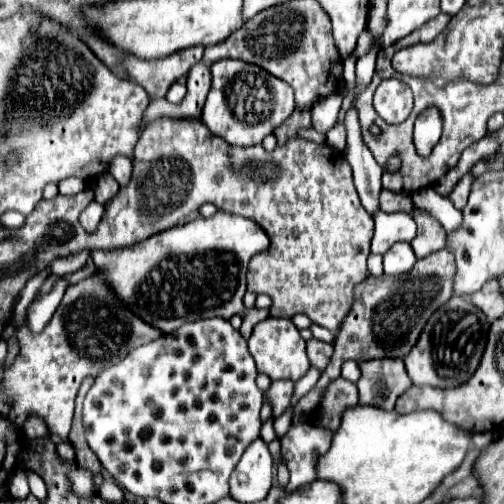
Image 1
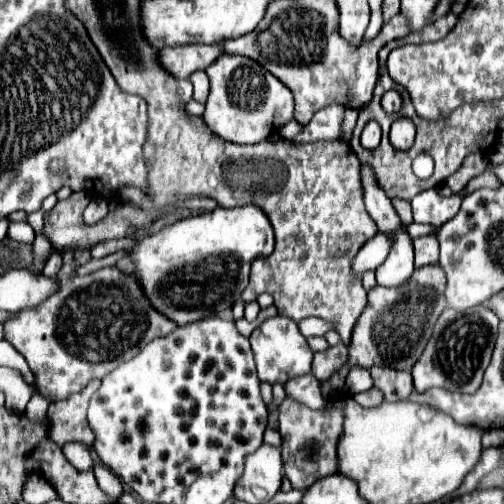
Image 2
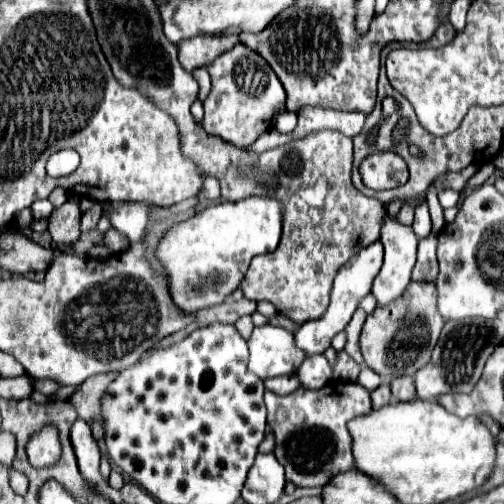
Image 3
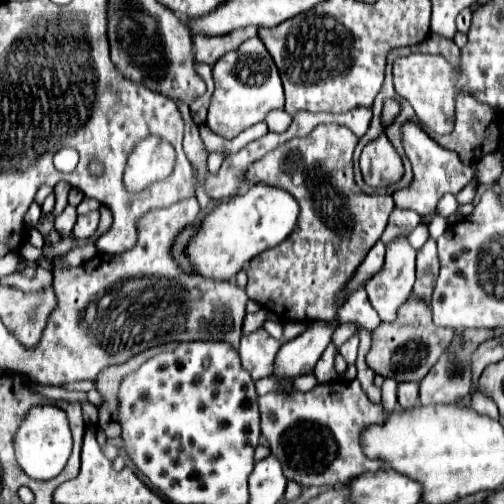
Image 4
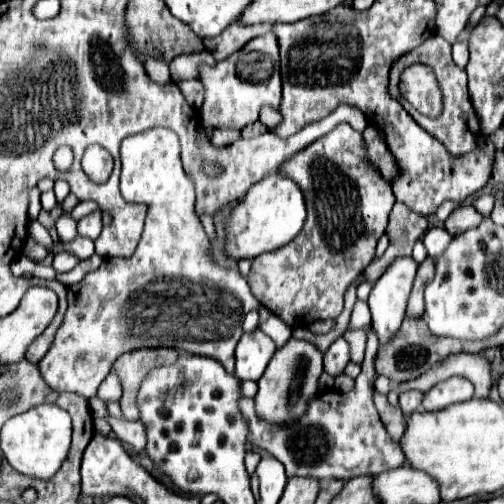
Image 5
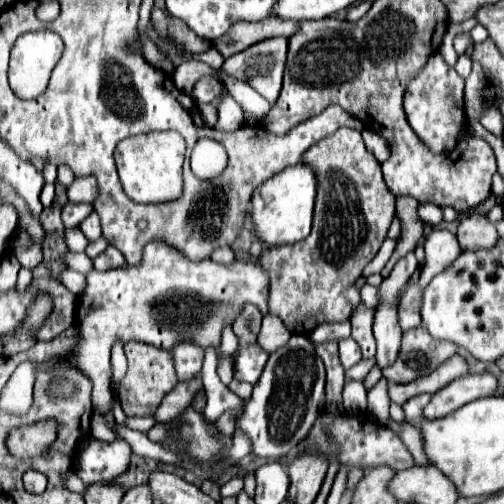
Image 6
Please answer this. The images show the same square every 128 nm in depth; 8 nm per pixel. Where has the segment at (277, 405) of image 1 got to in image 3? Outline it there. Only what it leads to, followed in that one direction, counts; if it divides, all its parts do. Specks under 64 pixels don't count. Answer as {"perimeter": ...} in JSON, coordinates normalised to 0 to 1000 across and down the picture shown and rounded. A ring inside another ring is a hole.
{"perimeter":[[[631,702],[631,706],[607,710],[603,722],[591,730],[587,746],[591,746],[595,770],[631,774],[631,770],[643,770],[651,762],[651,754],[659,754],[659,730],[655,730],[647,706]]]}

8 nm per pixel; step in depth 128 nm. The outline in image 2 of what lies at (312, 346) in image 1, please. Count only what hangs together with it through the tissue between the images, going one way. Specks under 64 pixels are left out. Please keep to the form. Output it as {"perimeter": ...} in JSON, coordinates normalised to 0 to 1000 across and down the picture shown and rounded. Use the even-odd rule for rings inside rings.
{"perimeter":[[[679,679],[671,687],[647,690],[643,698],[623,698],[619,742],[631,754],[651,754],[651,746],[659,746],[659,738],[667,738],[687,718],[687,710],[690,710],[690,694]]]}

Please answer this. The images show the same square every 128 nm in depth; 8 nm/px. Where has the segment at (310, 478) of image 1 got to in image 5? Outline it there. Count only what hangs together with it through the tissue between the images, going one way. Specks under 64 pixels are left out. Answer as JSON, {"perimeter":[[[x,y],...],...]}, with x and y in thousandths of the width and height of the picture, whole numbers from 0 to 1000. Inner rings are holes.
{"perimeter":[[[734,651],[722,726],[710,750],[702,754],[702,770],[687,782],[679,782],[667,770],[647,770],[643,778],[627,782],[627,790],[615,794],[607,821],[579,841],[532,841],[528,833],[516,833],[516,825],[508,821],[504,790],[476,794],[476,813],[496,833],[492,877],[552,909],[563,921],[571,948],[579,944],[603,944],[627,952],[663,948],[687,956],[706,944],[746,944],[754,937],[798,925],[806,917],[798,893],[766,857],[738,798],[738,774],[742,774],[738,758],[746,754],[742,738],[746,694],[750,694],[750,667],[746,655]]]}

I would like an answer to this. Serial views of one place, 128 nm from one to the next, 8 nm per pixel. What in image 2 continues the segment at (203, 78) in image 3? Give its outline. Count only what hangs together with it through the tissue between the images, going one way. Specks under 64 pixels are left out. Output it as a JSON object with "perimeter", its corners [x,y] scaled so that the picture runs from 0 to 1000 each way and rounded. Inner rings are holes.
{"perimeter":[[[393,139],[389,147],[377,151],[377,163],[385,171],[385,198],[405,206],[413,194],[413,151],[405,139]]]}

